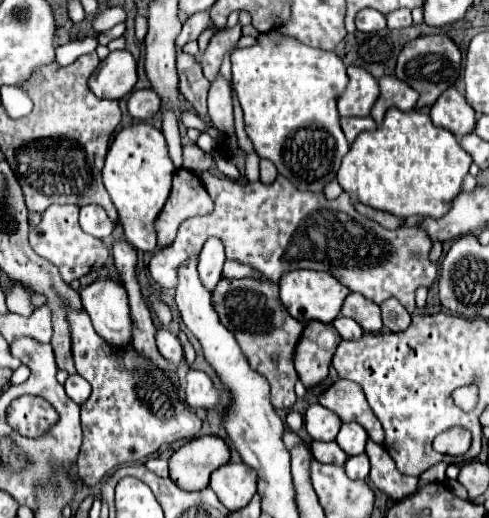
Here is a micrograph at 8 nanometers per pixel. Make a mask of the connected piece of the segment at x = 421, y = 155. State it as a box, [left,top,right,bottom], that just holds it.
[338,107,472,217]

